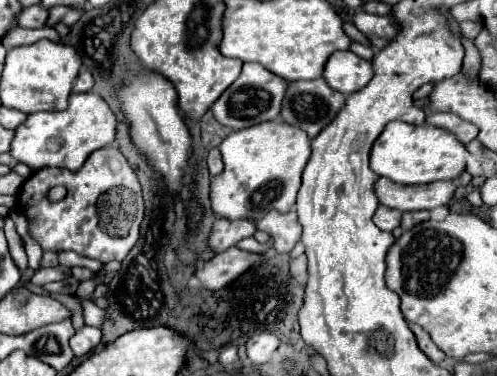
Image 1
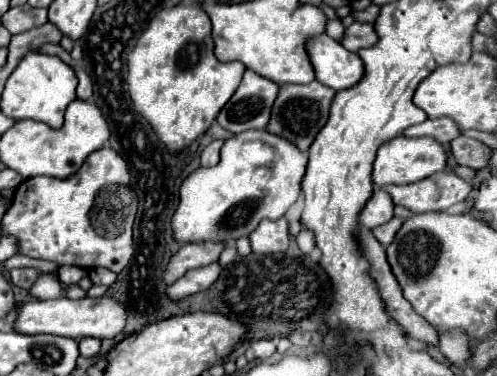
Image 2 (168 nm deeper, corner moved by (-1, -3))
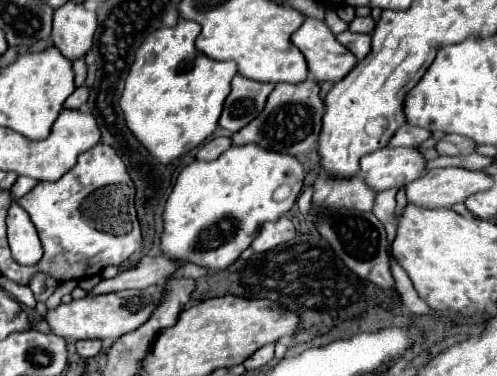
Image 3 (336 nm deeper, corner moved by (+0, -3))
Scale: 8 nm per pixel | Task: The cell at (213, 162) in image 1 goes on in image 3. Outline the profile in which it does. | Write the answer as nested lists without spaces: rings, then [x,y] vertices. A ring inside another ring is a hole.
[[[223,136],[213,138],[213,140],[209,140],[209,142],[205,142],[205,144],[201,146],[201,150],[197,152],[197,160],[205,160],[205,162],[215,160],[215,158],[221,156],[229,146],[231,146],[231,138],[223,138]]]

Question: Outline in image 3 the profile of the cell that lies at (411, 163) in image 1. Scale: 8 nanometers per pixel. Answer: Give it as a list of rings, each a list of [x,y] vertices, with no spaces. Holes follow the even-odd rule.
[[[381,148],[361,158],[359,176],[377,192],[403,188],[427,170],[427,160],[417,148]]]

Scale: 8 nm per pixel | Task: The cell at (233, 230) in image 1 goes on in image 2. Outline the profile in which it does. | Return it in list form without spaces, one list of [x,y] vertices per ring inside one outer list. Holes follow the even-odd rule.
[[[184,244],[180,250],[170,258],[170,262],[162,270],[164,284],[172,284],[180,276],[184,276],[192,268],[202,268],[218,260],[224,244]]]

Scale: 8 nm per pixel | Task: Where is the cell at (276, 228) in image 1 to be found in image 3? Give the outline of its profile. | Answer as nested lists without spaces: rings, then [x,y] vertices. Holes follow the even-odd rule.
[[[281,216],[277,222],[265,222],[257,234],[257,238],[251,242],[253,252],[265,252],[275,248],[277,244],[287,242],[287,238],[295,236],[295,226],[287,216]]]

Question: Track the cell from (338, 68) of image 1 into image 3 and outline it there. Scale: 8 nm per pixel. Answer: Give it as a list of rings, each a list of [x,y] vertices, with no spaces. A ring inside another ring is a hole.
[[[307,18],[291,40],[303,52],[309,72],[317,82],[339,82],[357,64],[355,54],[337,42],[323,20]]]

